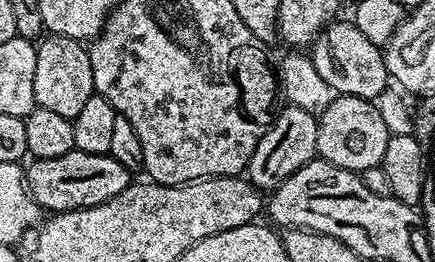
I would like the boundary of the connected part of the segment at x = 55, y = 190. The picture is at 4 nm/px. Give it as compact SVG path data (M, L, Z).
M76 150L61 154L61 158L32 159L30 163L25 168L27 193L39 203L40 209L51 214L109 202L109 198L121 194L121 190L133 183L133 173L125 170L125 166L121 166L121 162L114 160L110 154L102 156Z

